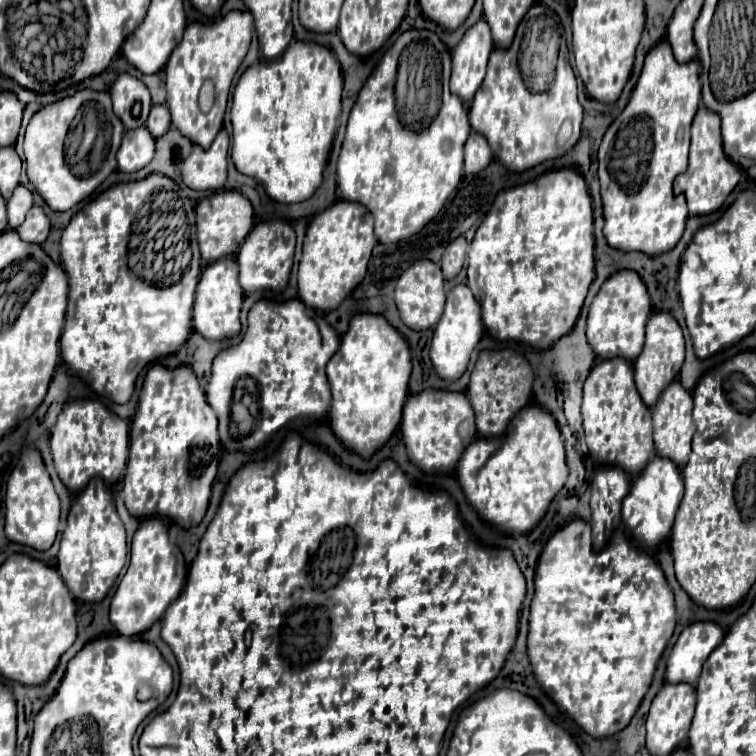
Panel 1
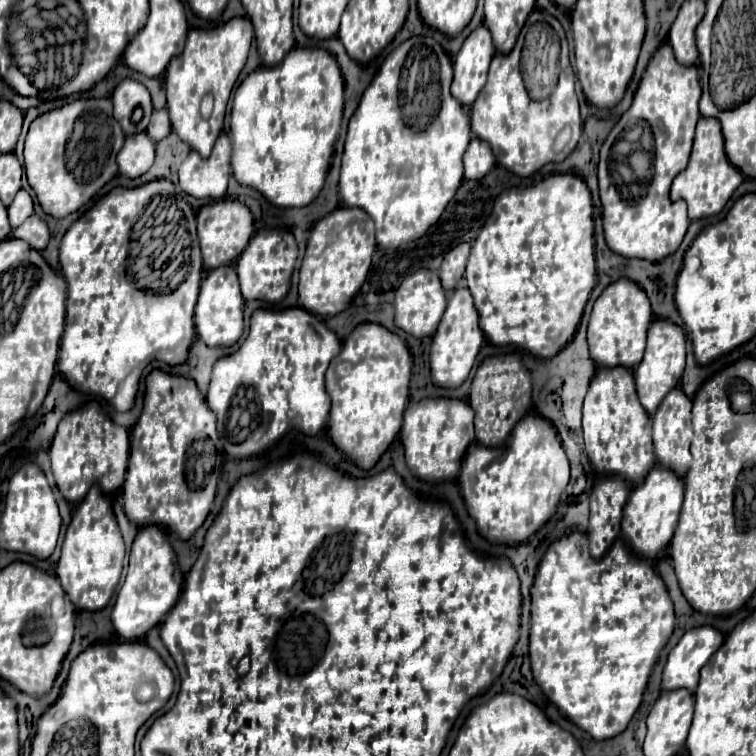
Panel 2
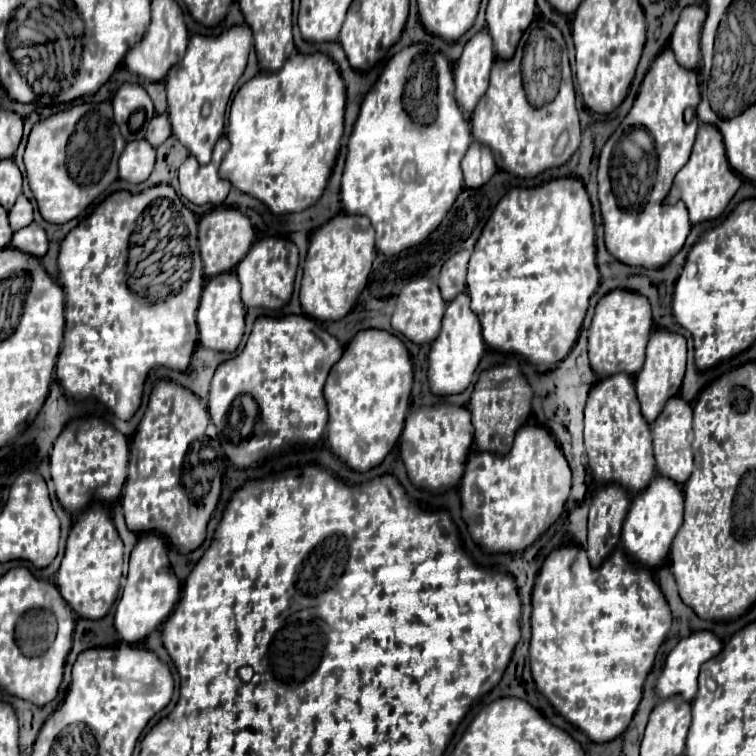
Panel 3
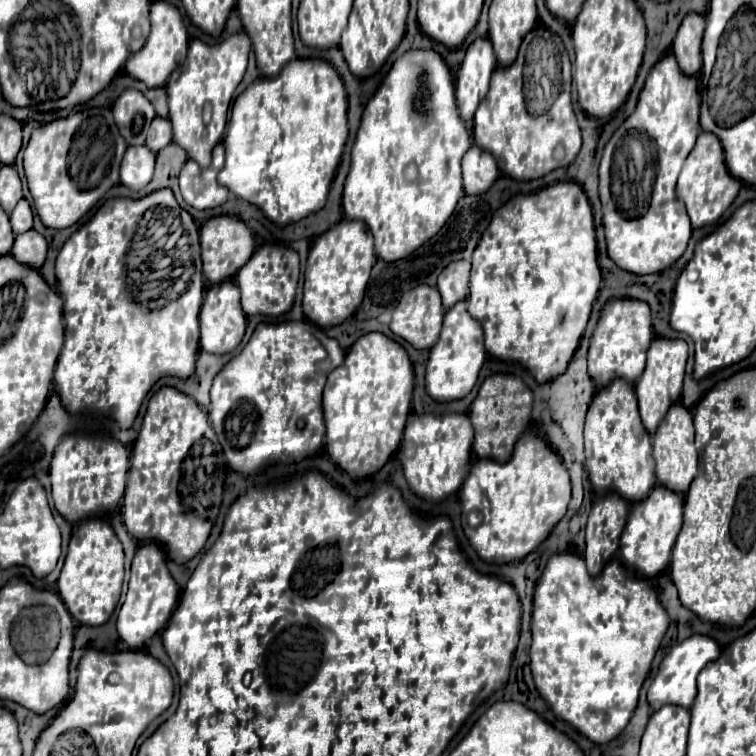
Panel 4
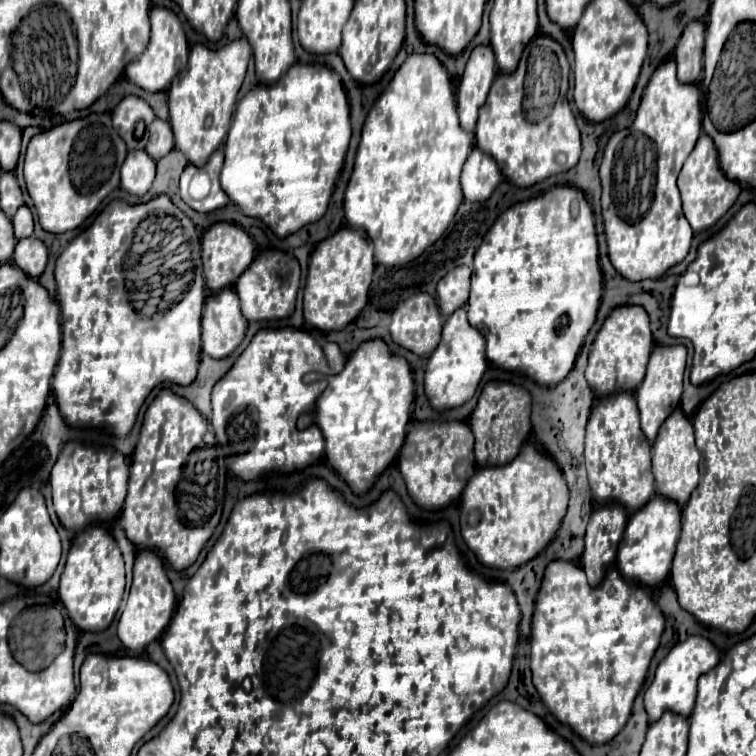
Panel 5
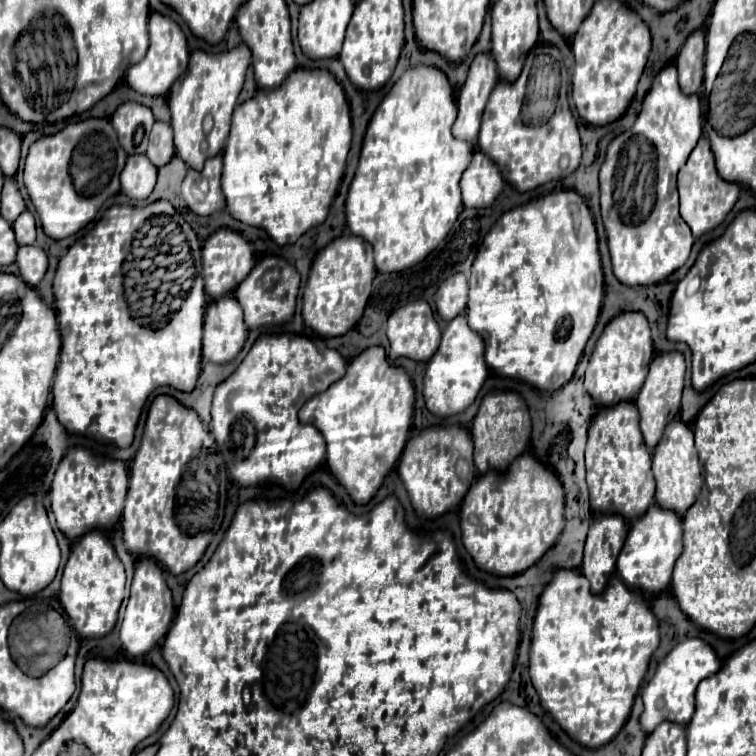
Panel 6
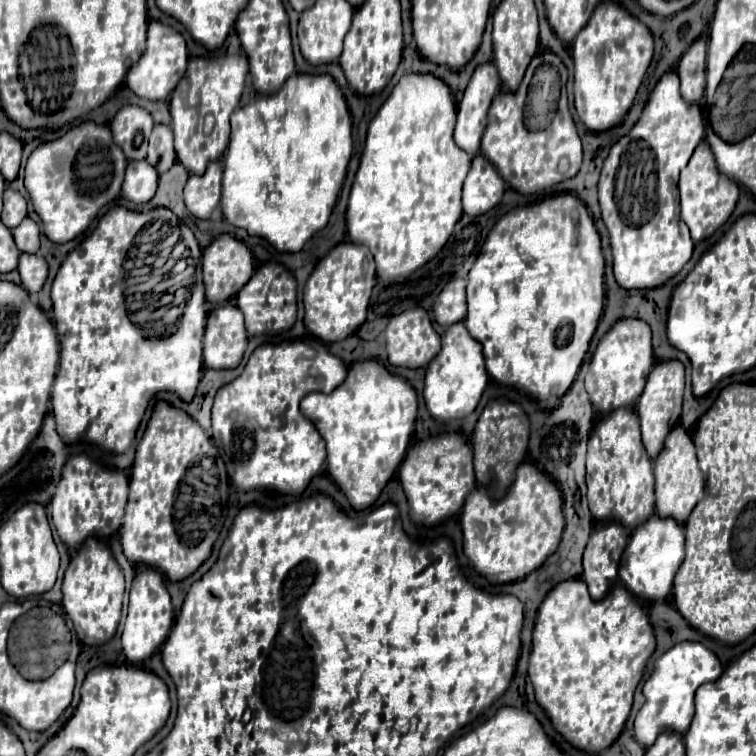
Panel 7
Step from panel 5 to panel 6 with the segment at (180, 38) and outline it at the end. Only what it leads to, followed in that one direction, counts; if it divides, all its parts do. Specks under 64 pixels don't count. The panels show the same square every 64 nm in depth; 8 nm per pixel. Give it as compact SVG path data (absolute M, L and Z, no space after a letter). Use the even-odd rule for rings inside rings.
M152 12L150 14L150 48L140 62L128 68L126 82L140 94L164 96L168 94L172 82L186 70L186 66L188 66L188 46L186 46L186 36L182 28L172 18L160 12Z

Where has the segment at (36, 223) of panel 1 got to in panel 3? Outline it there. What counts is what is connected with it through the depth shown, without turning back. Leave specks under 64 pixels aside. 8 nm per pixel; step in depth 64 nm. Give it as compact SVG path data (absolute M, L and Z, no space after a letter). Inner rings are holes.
M32 222L32 224L24 226L24 228L20 228L18 232L14 232L12 246L40 258L40 256L44 256L46 250L48 250L48 238L46 238L44 228L38 226L36 222Z

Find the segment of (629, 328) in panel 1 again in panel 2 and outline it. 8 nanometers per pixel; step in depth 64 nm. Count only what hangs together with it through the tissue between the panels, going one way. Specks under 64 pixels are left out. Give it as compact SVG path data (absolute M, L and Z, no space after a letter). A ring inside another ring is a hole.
M620 278L604 288L594 302L588 322L588 346L596 366L626 366L634 368L644 354L646 330L652 322L652 308L646 292L640 284L632 284L628 278Z

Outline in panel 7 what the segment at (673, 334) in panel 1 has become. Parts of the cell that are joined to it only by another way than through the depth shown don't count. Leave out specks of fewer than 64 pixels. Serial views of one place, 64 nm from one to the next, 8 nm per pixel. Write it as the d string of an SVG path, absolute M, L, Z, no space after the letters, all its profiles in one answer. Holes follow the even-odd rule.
M664 360L664 362L656 362L644 392L638 398L638 418L640 418L640 428L642 428L642 442L646 446L646 452L650 454L650 458L654 458L660 448L664 446L664 438L670 432L670 428L676 426L680 412L682 412L682 392L684 392L684 364L680 360Z

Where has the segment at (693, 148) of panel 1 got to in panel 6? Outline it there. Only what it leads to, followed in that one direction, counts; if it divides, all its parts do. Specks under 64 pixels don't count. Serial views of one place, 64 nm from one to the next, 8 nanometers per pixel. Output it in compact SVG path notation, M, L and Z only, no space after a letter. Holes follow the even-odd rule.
M702 136L698 140L698 146L692 150L688 162L684 164L684 168L680 168L680 172L678 172L678 192L680 192L680 214L682 214L684 222L692 228L692 234L696 238L702 236L704 232L716 228L726 218L726 214L732 210L732 206L736 204L740 188L738 188L738 184L726 182L716 172L710 140L706 136Z

